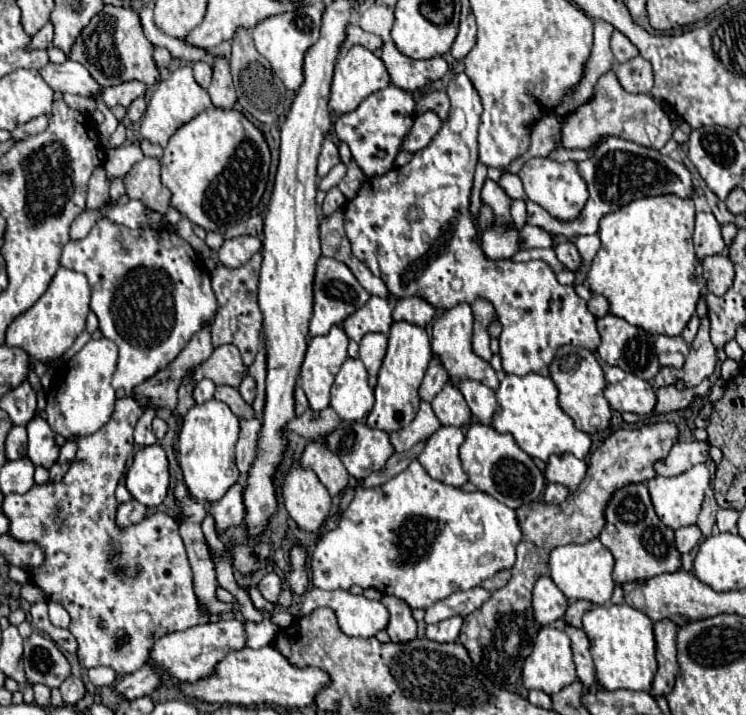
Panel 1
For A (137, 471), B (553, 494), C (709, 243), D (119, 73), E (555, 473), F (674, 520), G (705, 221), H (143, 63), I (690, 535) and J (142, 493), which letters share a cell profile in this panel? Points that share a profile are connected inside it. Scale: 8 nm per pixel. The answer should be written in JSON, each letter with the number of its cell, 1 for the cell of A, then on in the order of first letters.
{"A":1,"B":2,"C":3,"D":4,"E":5,"F":6,"G":3,"H":4,"I":7,"J":1}

